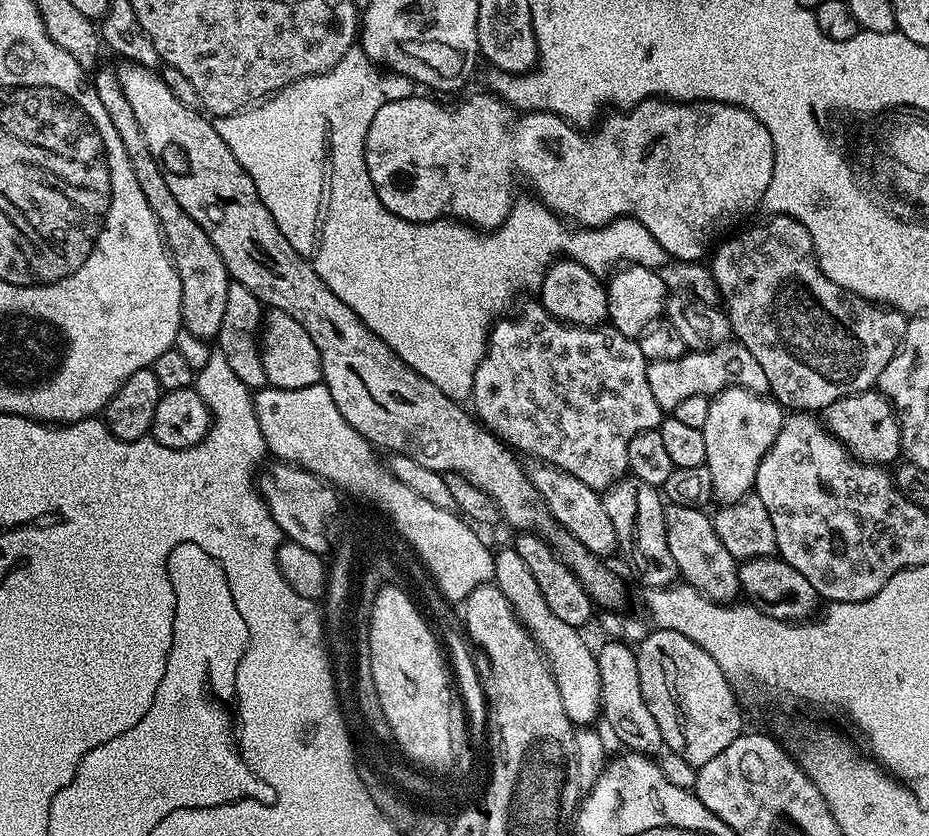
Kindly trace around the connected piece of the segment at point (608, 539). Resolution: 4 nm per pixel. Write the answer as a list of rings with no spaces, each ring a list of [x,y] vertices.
[[[536,462],[533,465],[533,468],[527,469],[528,477],[556,523],[574,538],[578,538],[578,542],[582,542],[582,546],[586,546],[586,550],[595,556],[609,558],[608,556],[617,555],[620,546],[618,534],[614,534],[614,525],[606,515],[603,495],[597,489],[586,486],[586,482],[578,482],[574,474],[555,468],[553,464]]]

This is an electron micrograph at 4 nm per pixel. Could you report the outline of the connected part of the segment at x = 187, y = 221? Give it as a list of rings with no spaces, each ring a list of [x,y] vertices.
[[[116,68],[95,69],[90,83],[96,89],[98,102],[106,106],[106,115],[114,130],[118,130],[118,138],[122,138],[122,146],[126,146],[126,158],[130,158],[134,178],[138,178],[138,186],[142,186],[142,194],[146,194],[146,202],[150,202],[150,210],[154,210],[154,218],[158,218],[164,242],[168,245],[168,253],[172,256],[172,264],[178,270],[177,281],[182,286],[182,306],[178,310],[178,320],[183,331],[194,334],[209,342],[215,341],[220,334],[222,314],[226,314],[226,294],[230,277],[222,262],[222,254],[214,250],[214,242],[206,238],[206,230],[178,206],[178,198],[166,186],[166,178],[156,165],[154,154],[150,154],[150,146],[146,146],[146,134],[142,134],[142,126],[138,126],[138,118],[134,109],[122,90],[122,82],[118,82]]]

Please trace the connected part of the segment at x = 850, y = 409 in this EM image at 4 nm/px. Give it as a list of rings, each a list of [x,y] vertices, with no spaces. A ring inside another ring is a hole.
[[[879,390],[859,392],[838,398],[838,402],[830,402],[830,406],[822,409],[822,423],[850,455],[864,464],[892,466],[901,459],[900,419],[897,418],[892,403]]]

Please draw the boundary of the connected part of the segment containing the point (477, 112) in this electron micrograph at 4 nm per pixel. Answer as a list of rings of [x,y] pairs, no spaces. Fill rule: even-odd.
[[[488,90],[470,97],[469,100],[462,101],[461,104],[454,105],[453,108],[447,108],[446,105],[439,104],[436,100],[427,100],[424,96],[410,94],[401,100],[386,102],[386,106],[382,106],[382,110],[378,110],[378,114],[374,114],[374,122],[370,122],[370,130],[366,130],[366,142],[364,143],[366,170],[370,174],[370,182],[378,194],[382,206],[386,206],[386,210],[390,210],[390,214],[415,224],[455,218],[477,230],[494,229],[508,217],[514,197],[517,195],[517,193],[515,194],[516,179],[519,176],[524,176],[525,182],[536,191],[533,193],[550,211],[559,214],[565,221],[575,222],[579,227],[602,228],[609,220],[617,220],[625,214],[632,215],[635,220],[642,222],[642,226],[646,226],[650,230],[650,234],[656,236],[656,241],[663,244],[665,253],[670,254],[673,261],[703,261],[709,249],[721,239],[720,232],[727,233],[729,231],[727,228],[735,220],[744,220],[755,208],[761,207],[768,179],[774,174],[774,142],[768,139],[766,126],[760,124],[758,118],[751,116],[745,108],[722,106],[717,100],[689,100],[686,106],[682,106],[679,100],[653,98],[627,109],[623,114],[616,115],[620,116],[606,117],[607,115],[605,115],[599,121],[599,124],[601,123],[600,132],[592,132],[587,136],[584,133],[587,131],[577,130],[569,121],[564,120],[561,116],[555,116],[553,112],[513,110],[499,96]]]

